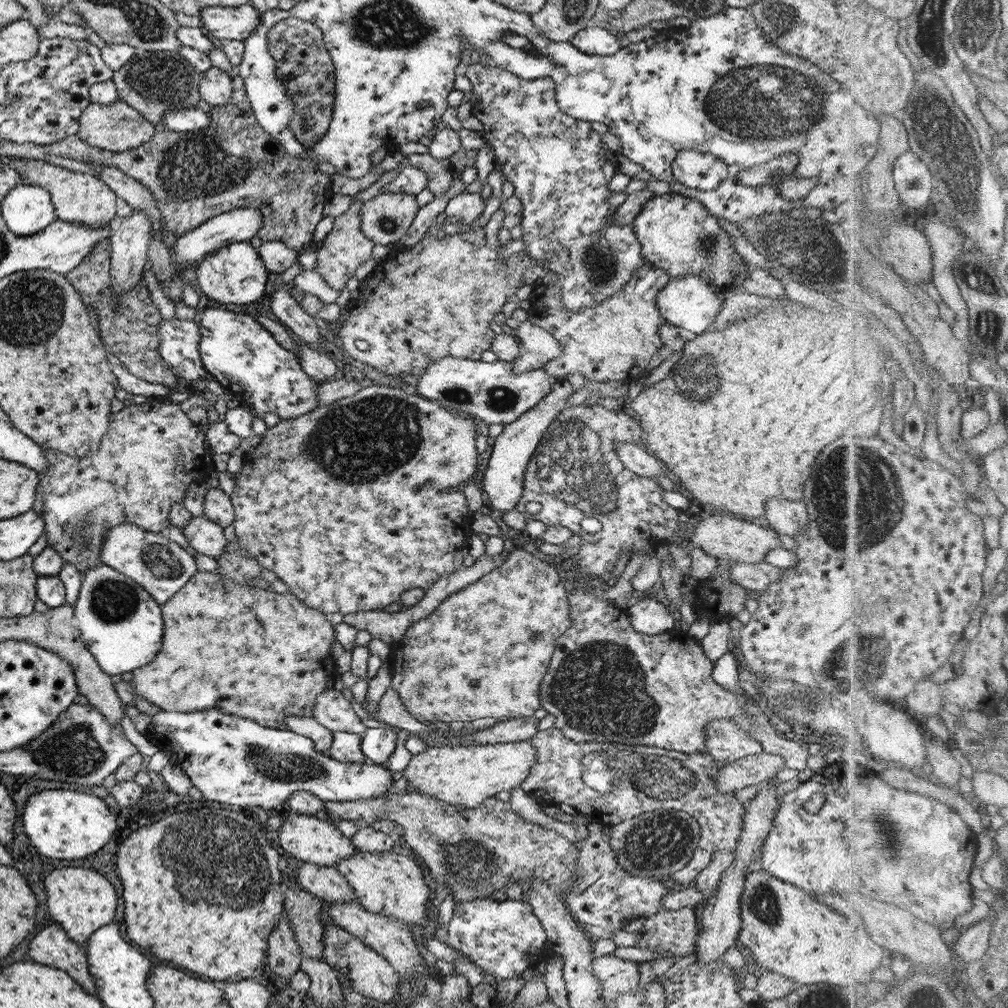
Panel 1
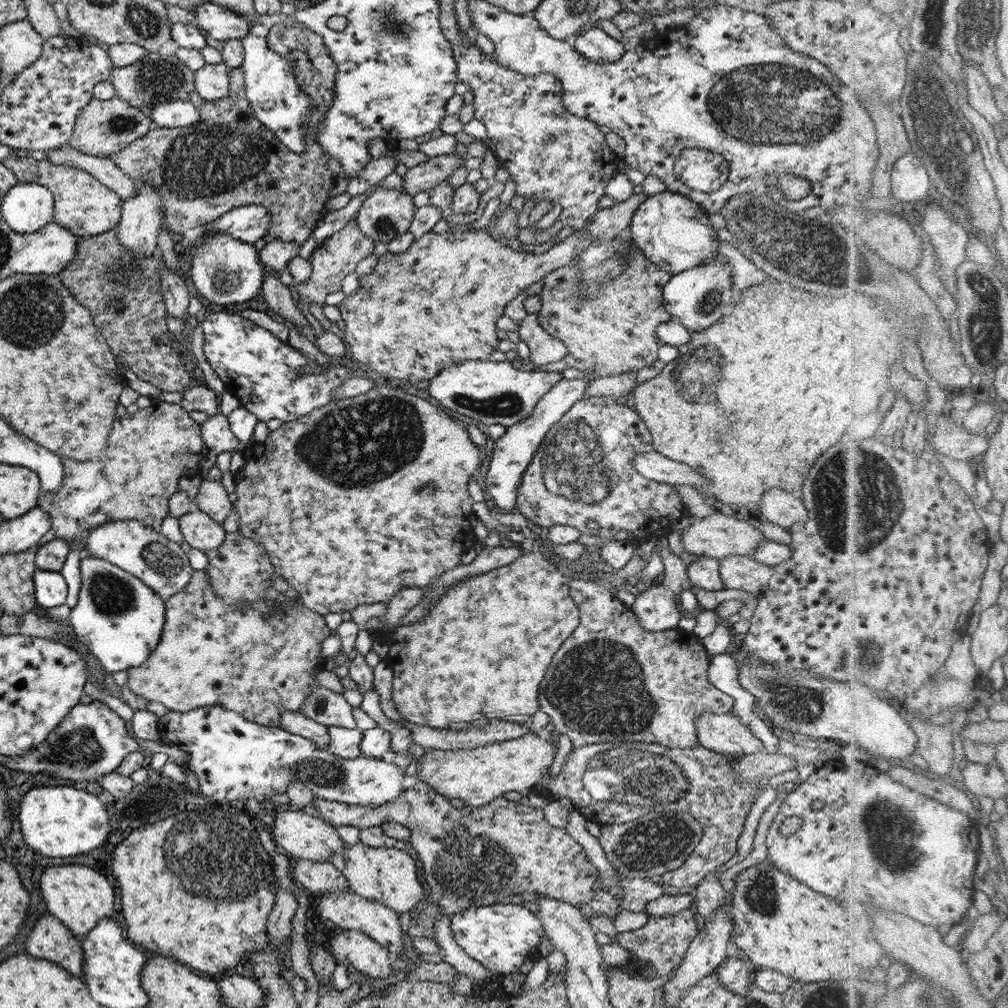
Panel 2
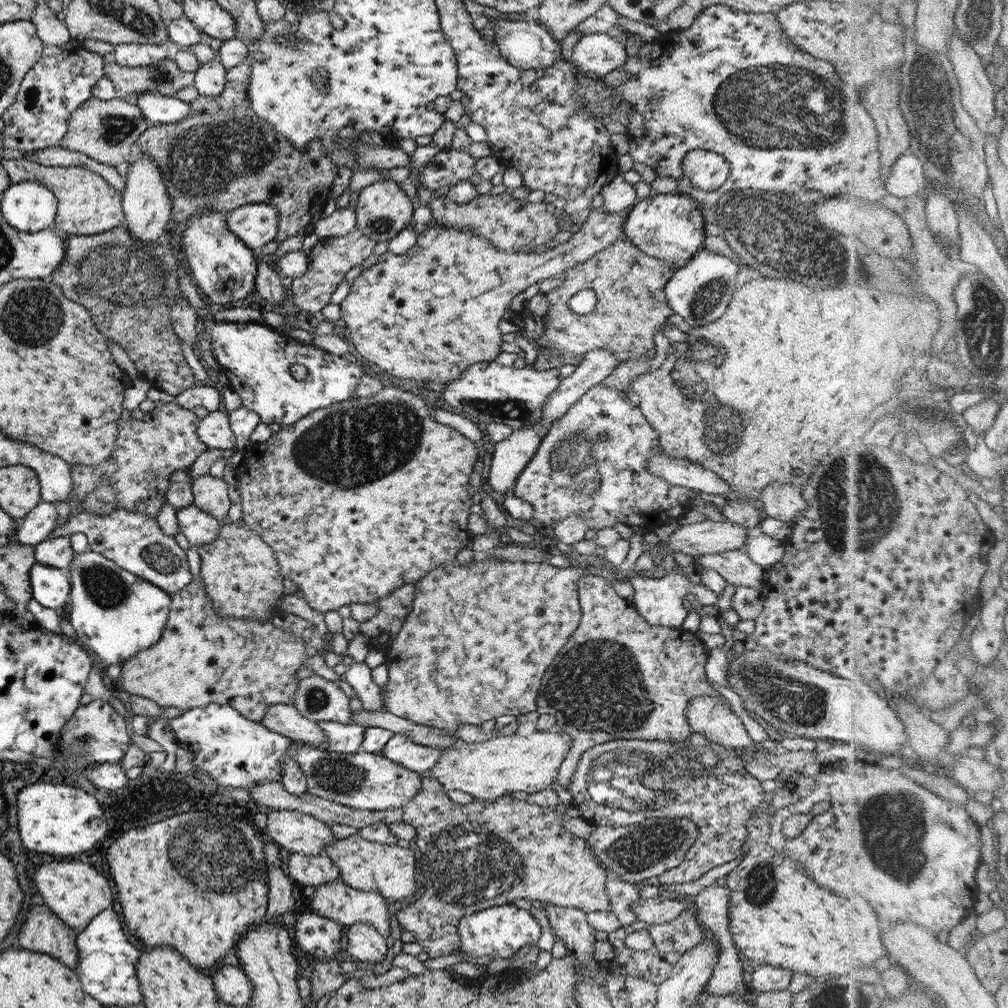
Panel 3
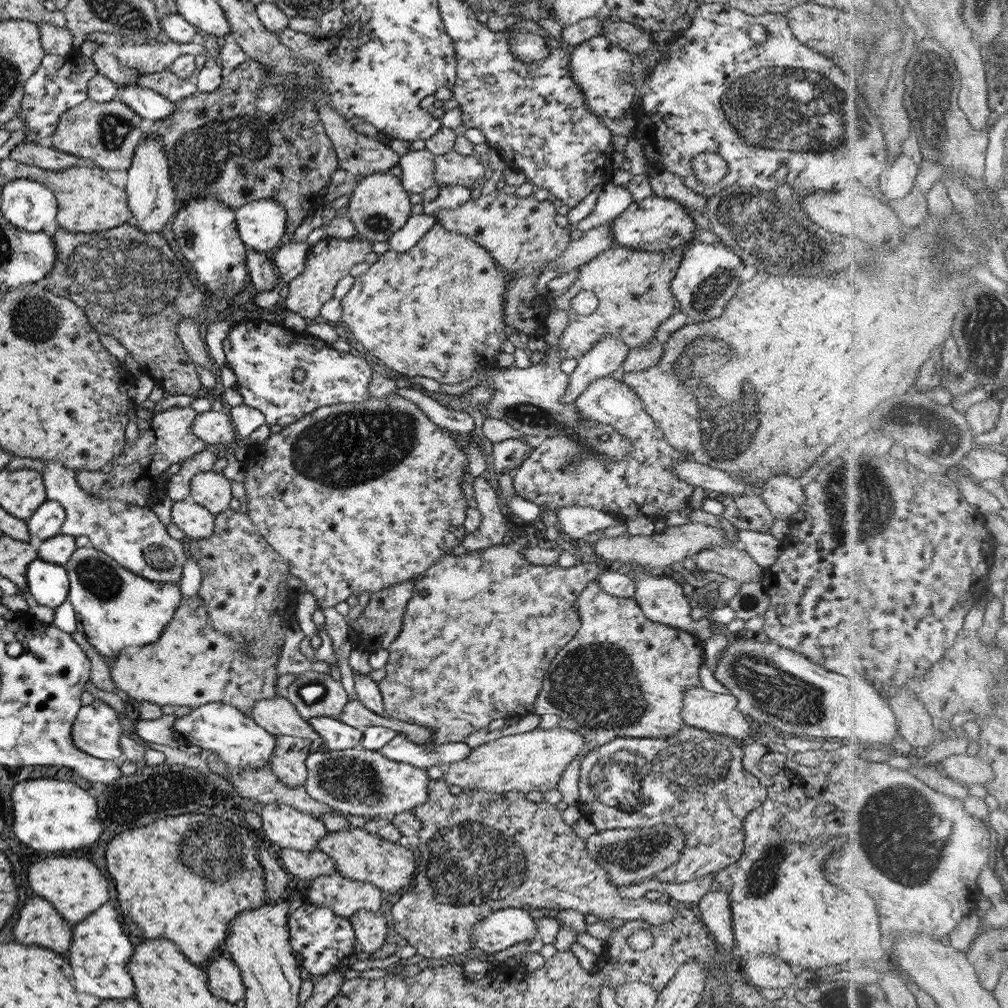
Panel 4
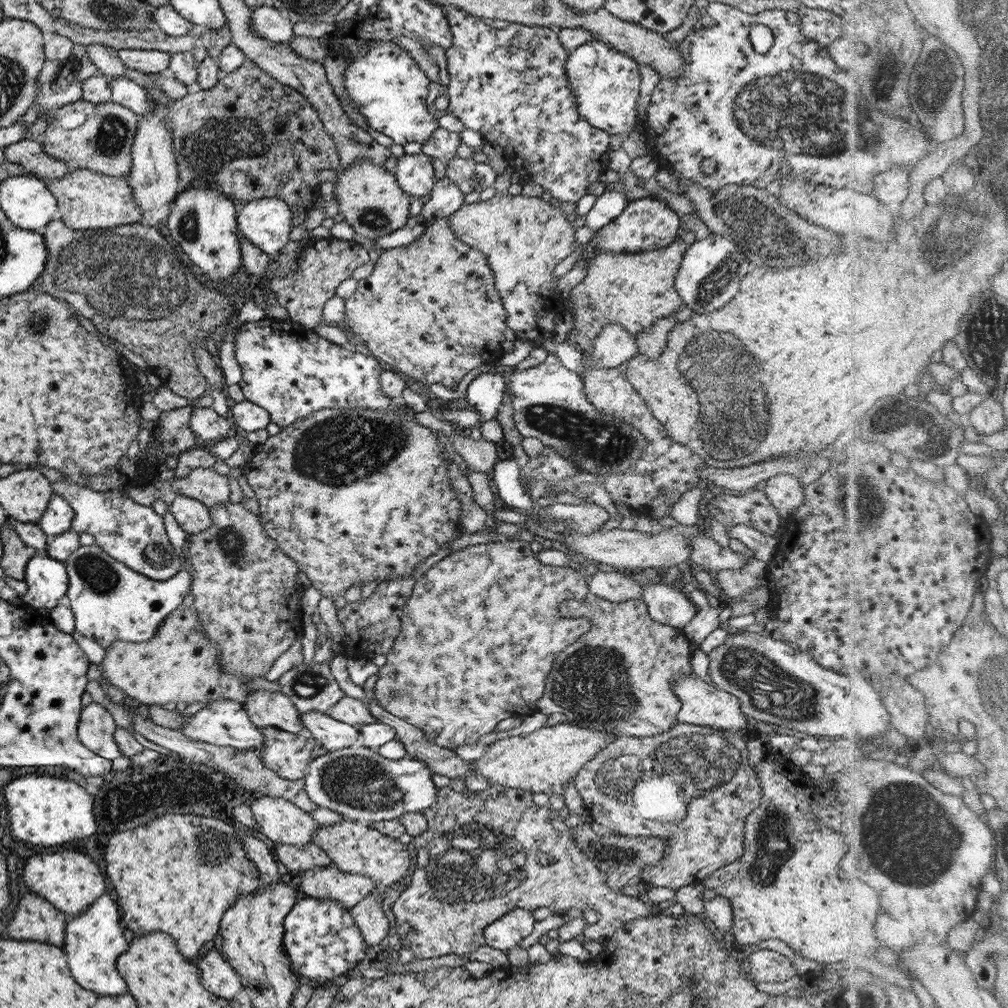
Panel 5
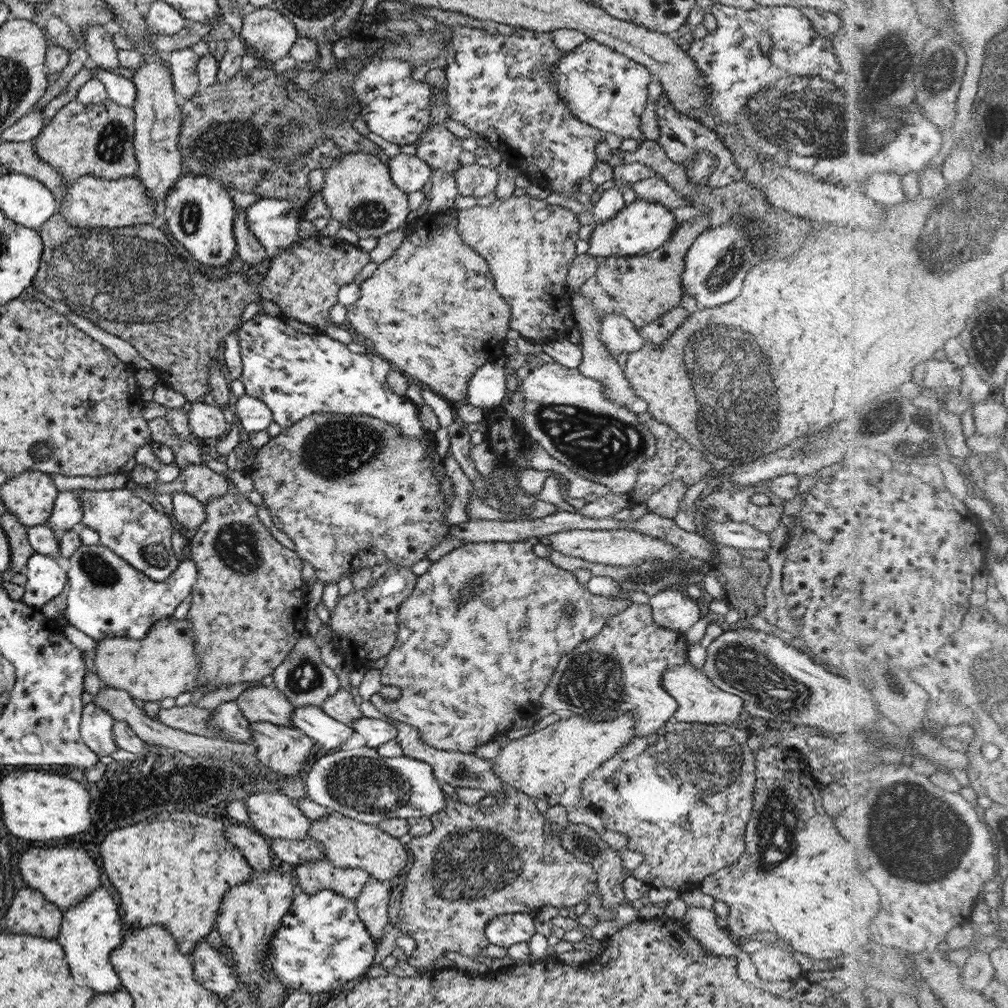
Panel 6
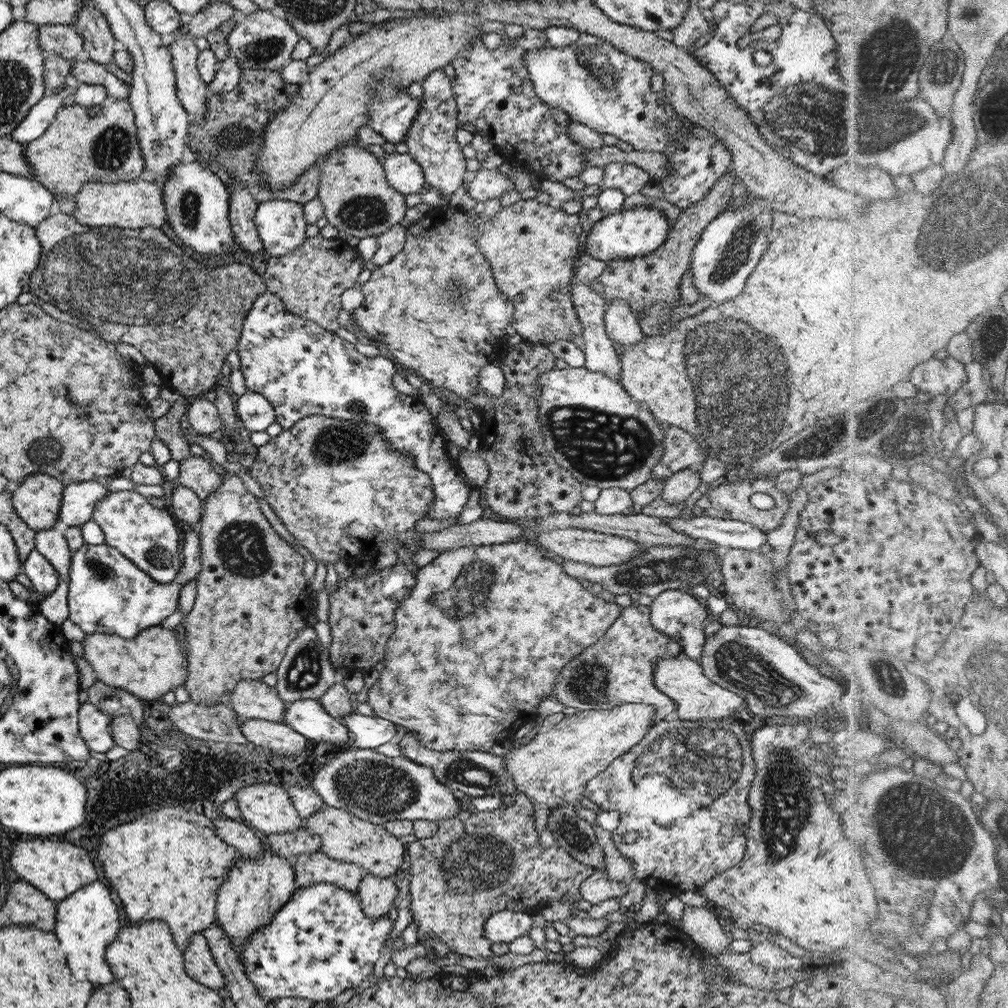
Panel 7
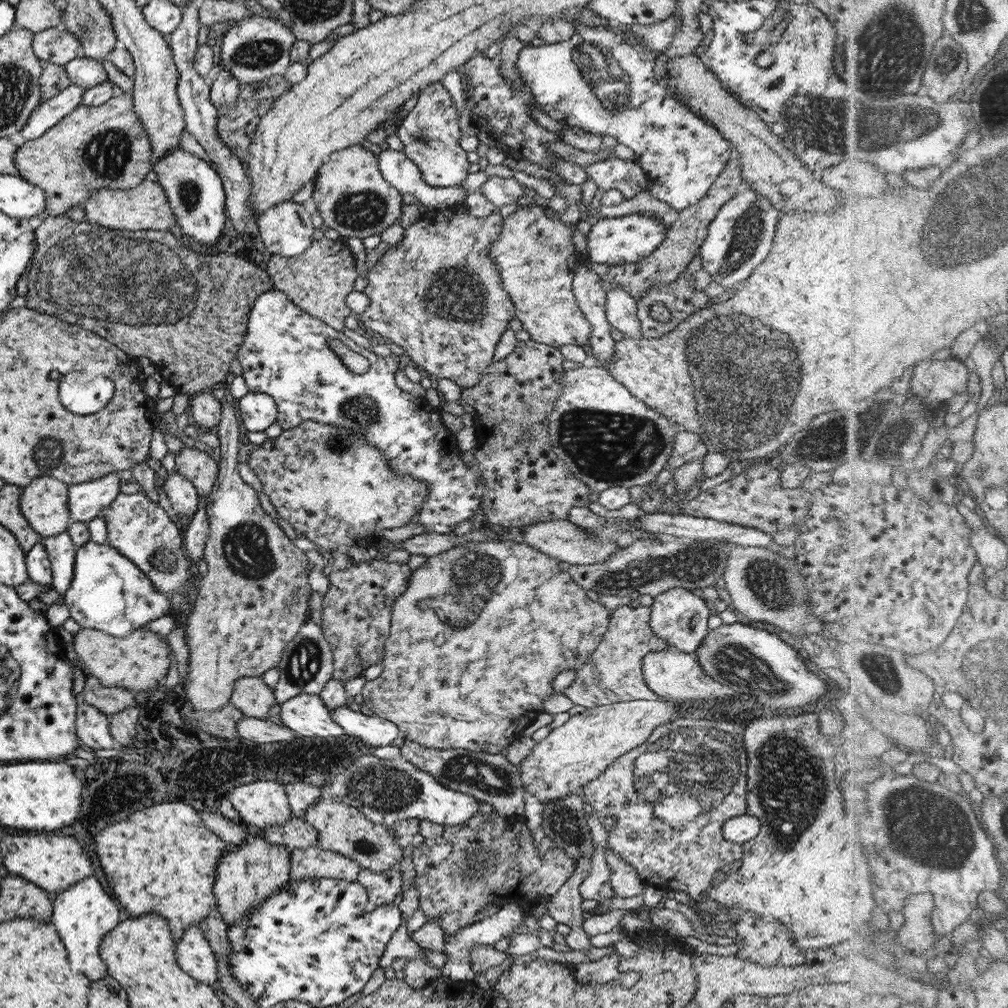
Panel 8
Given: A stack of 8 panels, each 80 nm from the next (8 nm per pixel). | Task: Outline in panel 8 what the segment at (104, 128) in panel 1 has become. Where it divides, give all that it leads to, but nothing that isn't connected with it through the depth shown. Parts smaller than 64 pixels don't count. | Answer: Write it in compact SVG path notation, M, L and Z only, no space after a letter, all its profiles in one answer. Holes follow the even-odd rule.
M124 92L115 95L101 106L79 105L59 122L48 128L41 136L22 143L13 153L17 175L27 183L43 190L45 210L33 224L46 217L63 217L73 207L81 208L83 201L97 189L131 189L145 180L150 160L150 142L138 116L132 109L132 96Z

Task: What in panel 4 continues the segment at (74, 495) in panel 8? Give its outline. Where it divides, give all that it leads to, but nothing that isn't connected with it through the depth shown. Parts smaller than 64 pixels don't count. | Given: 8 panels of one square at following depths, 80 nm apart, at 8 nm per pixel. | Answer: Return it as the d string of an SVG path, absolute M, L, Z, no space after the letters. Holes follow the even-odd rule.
M46 499L37 510L25 520L30 538L35 542L55 536L65 518L64 508L55 501Z

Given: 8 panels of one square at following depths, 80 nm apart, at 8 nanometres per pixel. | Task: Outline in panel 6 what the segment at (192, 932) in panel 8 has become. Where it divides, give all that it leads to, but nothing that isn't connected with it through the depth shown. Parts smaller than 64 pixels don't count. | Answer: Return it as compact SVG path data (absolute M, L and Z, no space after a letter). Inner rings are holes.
M199 940L195 948L187 954L191 961L194 979L216 995L229 997L238 988L238 981L230 968L219 961L219 953L205 940Z

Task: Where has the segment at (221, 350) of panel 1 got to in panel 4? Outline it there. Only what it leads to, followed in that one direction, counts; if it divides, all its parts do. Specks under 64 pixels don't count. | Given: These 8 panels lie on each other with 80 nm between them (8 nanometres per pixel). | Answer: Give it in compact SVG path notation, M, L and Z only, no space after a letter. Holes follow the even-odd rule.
M260 320L240 321L231 328L221 344L225 361L235 373L236 381L233 386L242 396L242 403L259 410L268 427L272 424L278 424L281 427L290 425L322 406L363 402L371 397L368 384L372 373L376 371L376 364L362 356L356 349L350 353L341 352L314 336L297 333L283 325ZM295 370L303 370L304 376L301 382L293 381Z

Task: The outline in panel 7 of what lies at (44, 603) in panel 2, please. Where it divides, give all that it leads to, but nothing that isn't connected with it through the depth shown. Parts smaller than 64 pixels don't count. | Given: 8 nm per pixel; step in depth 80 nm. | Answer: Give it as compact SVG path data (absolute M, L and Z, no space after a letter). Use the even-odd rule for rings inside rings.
M34 548L31 549L20 568L32 586L29 588L30 593L26 601L36 607L39 603L38 596L41 594L47 596L55 590L58 574L53 566L45 560L45 557Z

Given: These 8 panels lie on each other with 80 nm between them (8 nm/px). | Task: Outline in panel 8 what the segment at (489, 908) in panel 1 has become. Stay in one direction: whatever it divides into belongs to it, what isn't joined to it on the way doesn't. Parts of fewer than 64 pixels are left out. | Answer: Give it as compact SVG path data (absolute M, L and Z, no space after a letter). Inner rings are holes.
M513 903L503 905L499 908L499 911L495 912L491 917L483 917L472 925L467 925L462 929L456 930L453 933L453 936L444 938L445 947L442 950L442 953L445 954L446 960L444 965L439 968L439 975L443 975L453 981L472 981L475 972L470 966L470 950L473 947L477 947L477 945L492 946L503 937L510 938L512 935L511 930L516 926L523 925L523 910L524 909L514 905Z

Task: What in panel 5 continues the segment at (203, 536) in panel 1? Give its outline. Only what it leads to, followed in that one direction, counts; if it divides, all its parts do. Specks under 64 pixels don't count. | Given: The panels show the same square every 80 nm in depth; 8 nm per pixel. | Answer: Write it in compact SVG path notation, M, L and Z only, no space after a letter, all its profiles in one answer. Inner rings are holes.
M177 494L169 511L187 536L197 535L211 524L208 508L188 496Z

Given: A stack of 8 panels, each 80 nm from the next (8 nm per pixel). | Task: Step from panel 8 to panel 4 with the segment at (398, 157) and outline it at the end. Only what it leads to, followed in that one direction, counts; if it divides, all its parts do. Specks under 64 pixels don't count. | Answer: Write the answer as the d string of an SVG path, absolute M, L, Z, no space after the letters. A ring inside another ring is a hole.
M425 149L408 151L399 157L400 184L408 194L422 194L433 185L434 155Z

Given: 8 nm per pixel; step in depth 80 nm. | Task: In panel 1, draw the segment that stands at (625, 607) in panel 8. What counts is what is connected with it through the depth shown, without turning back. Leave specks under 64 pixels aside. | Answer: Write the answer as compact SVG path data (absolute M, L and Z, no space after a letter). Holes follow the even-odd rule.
M573 585L573 589L568 591L567 600L570 608L572 625L557 639L547 673L544 674L538 691L540 707L543 708L546 713L553 716L553 727L558 729L563 734L563 737L573 742L615 742L616 744L623 743L648 748L657 747L665 749L666 751L677 751L688 755L693 753L705 753L705 730L707 730L709 722L713 722L713 720L733 720L733 722L739 726L739 730L743 730L749 738L753 738L761 743L762 751L768 754L781 756L784 759L785 767L795 769L799 772L807 770L806 758L808 751L803 750L803 752L797 752L797 750L803 746L801 743L777 734L770 727L767 716L757 707L757 702L753 701L751 696L746 695L745 692L731 693L715 684L715 681L711 679L712 663L709 662L709 660L705 658L705 654L701 652L699 641L689 636L689 633L674 629L656 635L641 634L631 626L626 609L620 609L619 607L609 604L607 601L600 599L600 594L592 593L589 589L578 590L576 585Z

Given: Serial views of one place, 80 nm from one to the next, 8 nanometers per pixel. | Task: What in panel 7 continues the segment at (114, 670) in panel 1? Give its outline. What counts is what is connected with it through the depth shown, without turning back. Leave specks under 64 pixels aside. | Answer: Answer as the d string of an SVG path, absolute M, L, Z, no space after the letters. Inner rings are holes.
M197 525L184 533L181 568L169 584L157 584L128 558L105 543L83 543L71 553L66 605L68 619L84 633L116 635L133 638L140 630L155 626L177 607L179 591L200 571L200 542Z

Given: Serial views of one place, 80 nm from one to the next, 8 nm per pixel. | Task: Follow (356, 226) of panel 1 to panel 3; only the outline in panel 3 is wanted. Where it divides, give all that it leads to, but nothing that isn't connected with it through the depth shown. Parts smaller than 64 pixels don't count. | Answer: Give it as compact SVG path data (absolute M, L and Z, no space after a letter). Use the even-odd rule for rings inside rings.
M356 227L349 235L319 240L315 247L309 250L306 271L301 276L292 278L290 282L288 288L291 292L291 304L310 314L312 319L316 319L318 313L330 302L331 293L336 286L344 280L345 272L360 265L373 252L374 247L375 243L363 237Z

